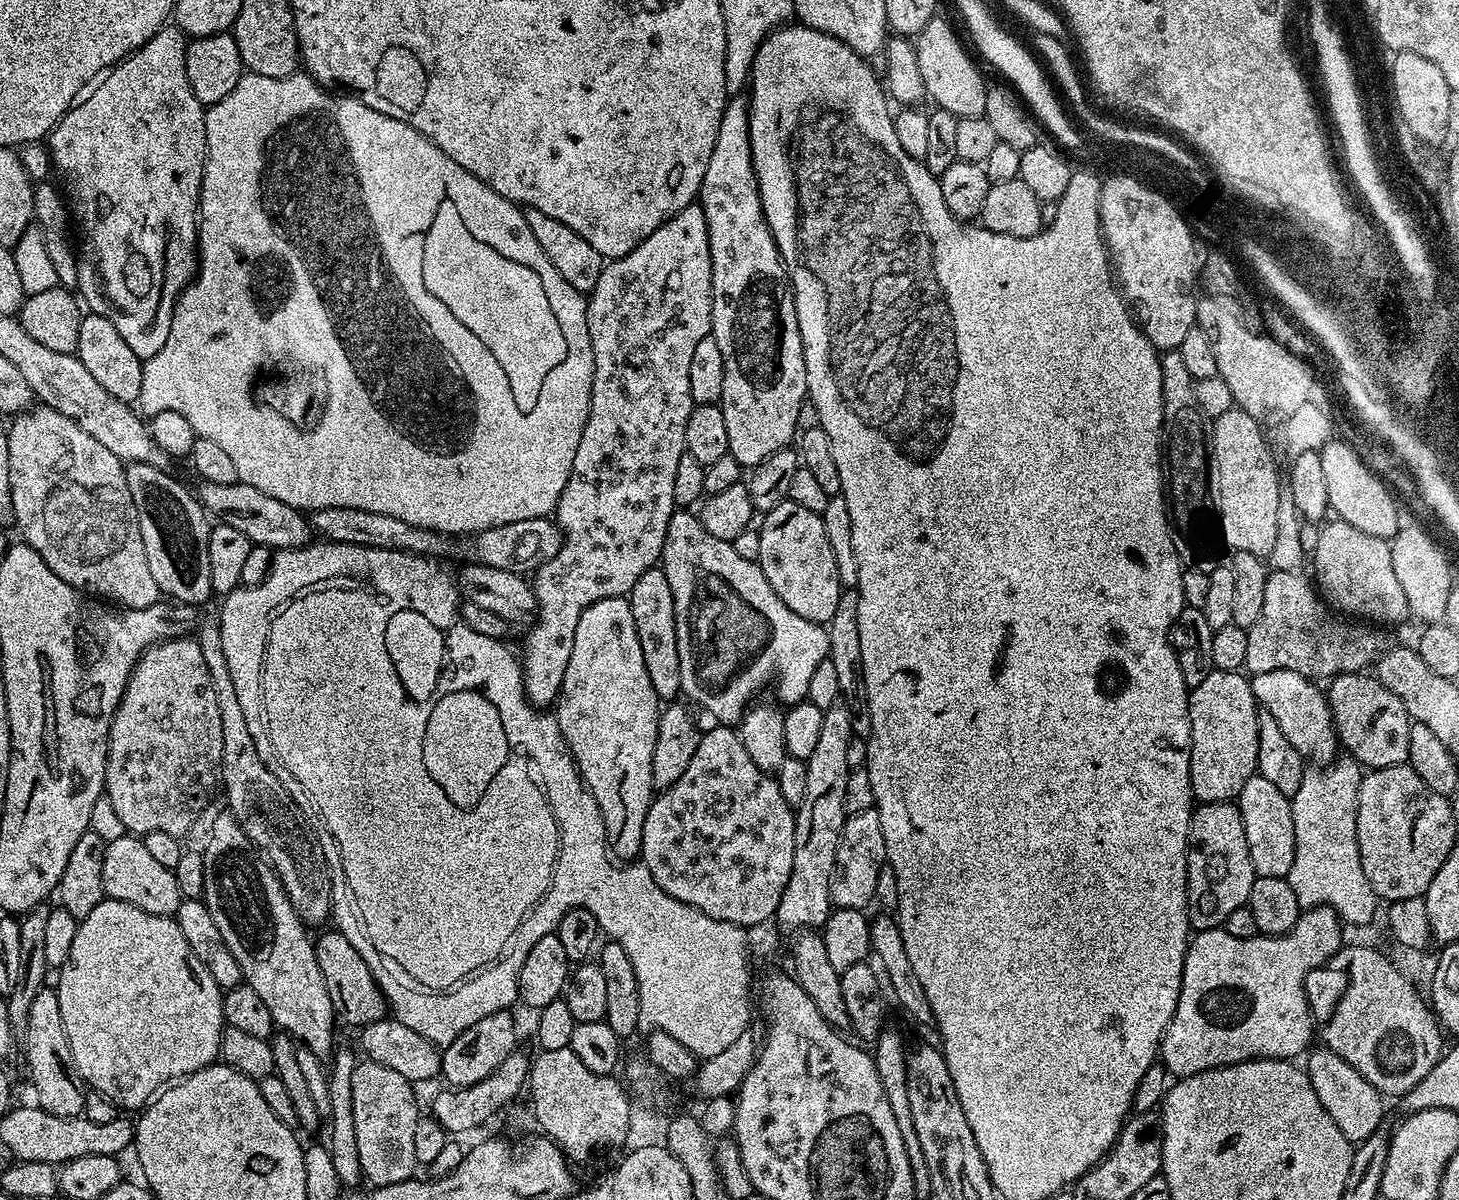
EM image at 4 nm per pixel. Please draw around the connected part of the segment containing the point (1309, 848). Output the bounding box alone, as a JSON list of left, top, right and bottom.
[1286,756,1380,926]

